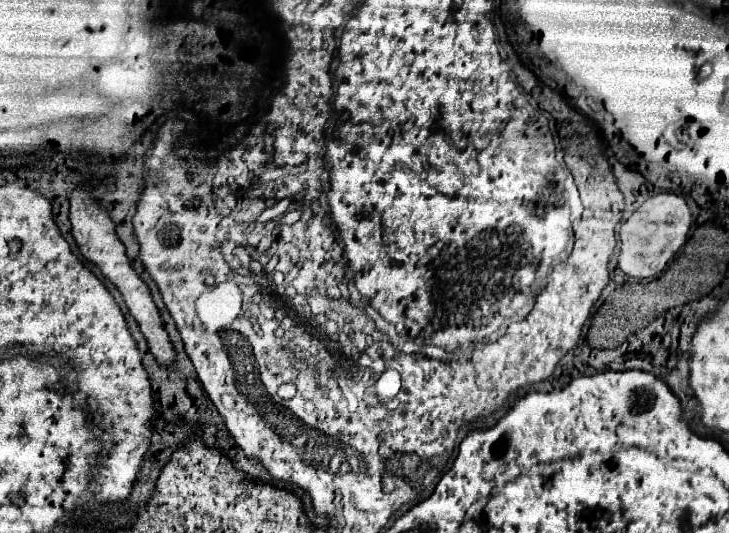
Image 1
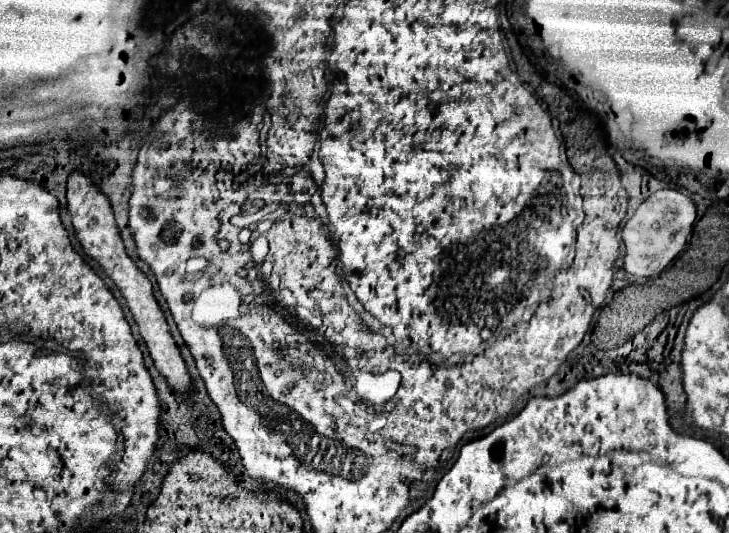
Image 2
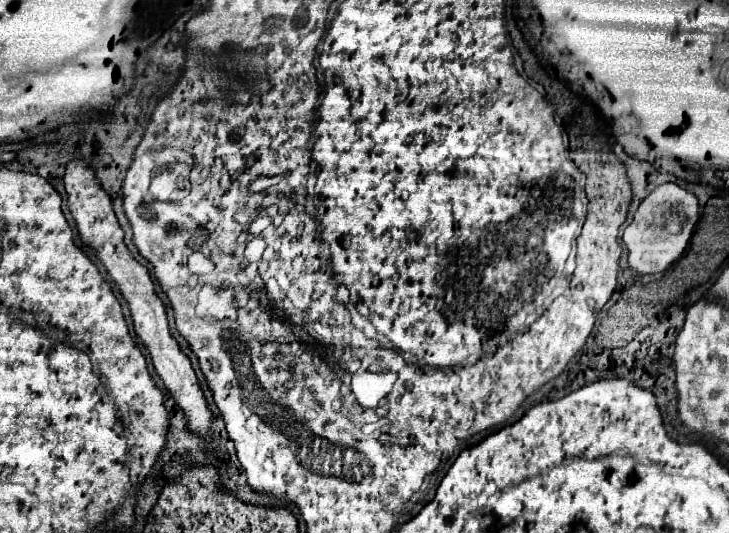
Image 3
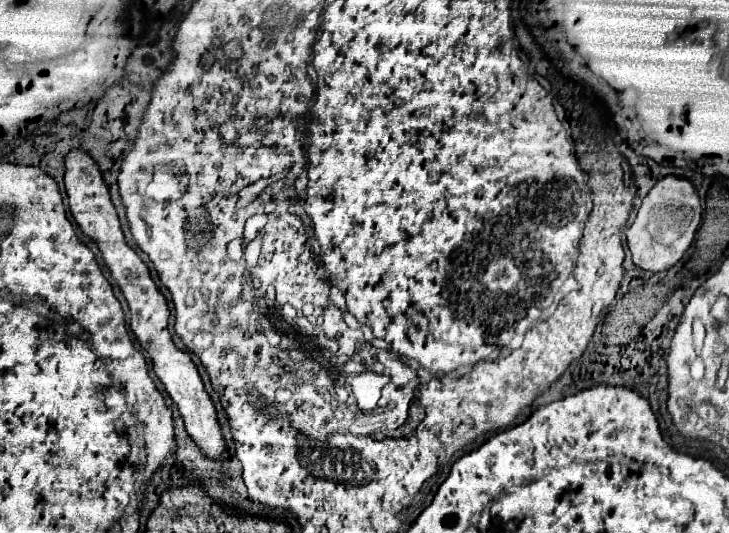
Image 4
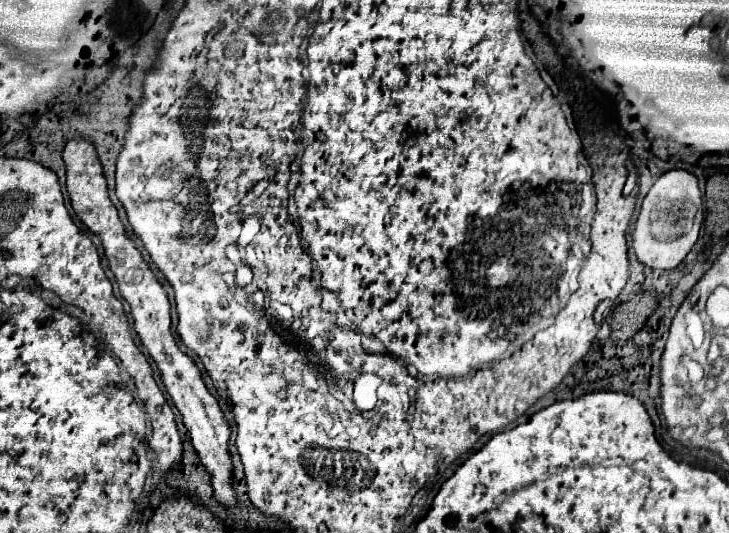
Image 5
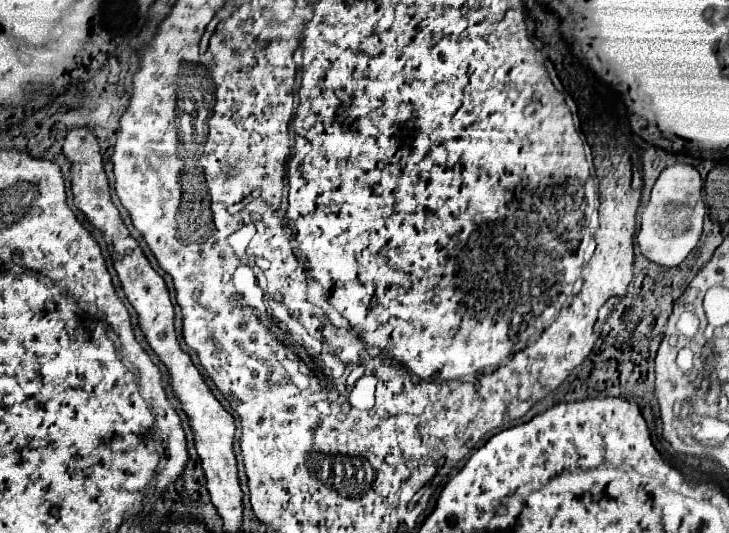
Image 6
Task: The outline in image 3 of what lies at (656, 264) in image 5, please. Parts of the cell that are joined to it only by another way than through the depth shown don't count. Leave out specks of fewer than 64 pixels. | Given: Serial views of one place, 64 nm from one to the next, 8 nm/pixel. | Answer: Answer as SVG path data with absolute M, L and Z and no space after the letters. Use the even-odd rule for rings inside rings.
M674 182L656 186L642 200L640 208L634 214L634 220L626 226L626 230L622 234L622 240L628 246L630 268L636 270L638 274L664 272L688 248L688 242L692 238L698 218L700 218L700 208L698 208L698 200L692 192L688 192L686 188L682 188Z

